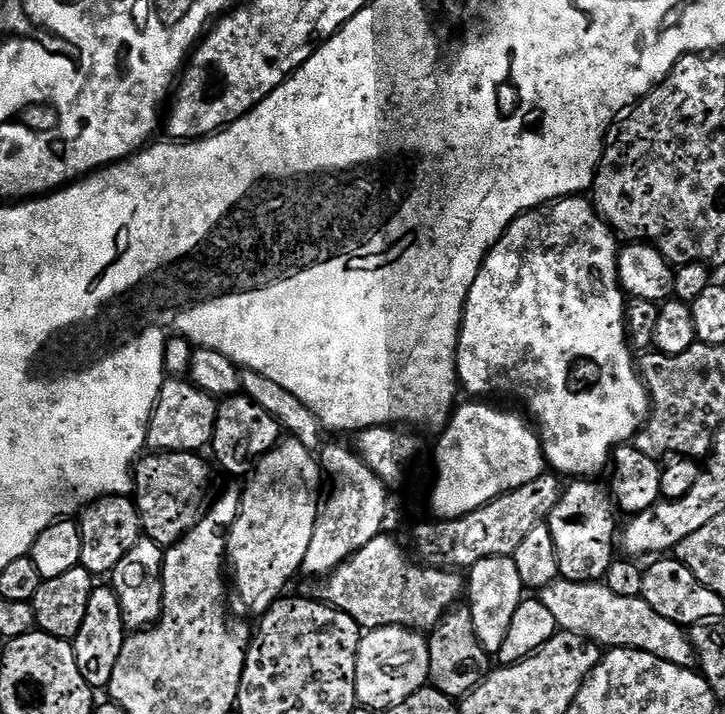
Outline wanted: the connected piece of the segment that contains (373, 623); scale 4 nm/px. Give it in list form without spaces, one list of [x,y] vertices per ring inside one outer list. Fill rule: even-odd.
[[[388,535],[375,536],[362,546],[362,550],[339,564],[327,577],[328,585],[317,583],[320,585],[315,595],[326,597],[332,607],[350,614],[350,618],[358,621],[364,630],[386,626],[431,630],[447,612],[461,603],[466,592],[465,577],[456,570],[417,562],[404,553],[403,546],[394,537]]]

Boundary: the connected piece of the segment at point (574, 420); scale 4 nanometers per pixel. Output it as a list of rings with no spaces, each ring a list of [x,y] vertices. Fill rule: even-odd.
[[[580,194],[565,196],[551,206],[541,206],[523,213],[504,231],[500,241],[489,250],[488,256],[482,262],[482,270],[478,270],[474,286],[470,286],[464,317],[460,323],[460,337],[456,343],[456,379],[459,387],[463,391],[465,388],[472,398],[488,398],[491,397],[488,396],[491,392],[497,392],[500,396],[513,396],[514,399],[521,400],[525,408],[523,411],[532,412],[531,419],[540,437],[547,467],[553,473],[563,474],[565,477],[568,475],[568,478],[599,477],[599,472],[609,467],[613,451],[627,445],[643,428],[650,411],[648,388],[640,379],[634,349],[629,343],[628,326],[625,324],[626,293],[620,287],[620,253],[616,240],[618,241],[617,233],[612,231],[612,227],[596,211],[591,199]]]

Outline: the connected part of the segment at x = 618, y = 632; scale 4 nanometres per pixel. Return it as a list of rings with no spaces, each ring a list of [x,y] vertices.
[[[561,578],[539,589],[538,599],[542,606],[550,609],[550,614],[554,614],[557,629],[585,636],[601,649],[633,648],[654,654],[666,662],[674,662],[674,666],[693,667],[691,635],[681,625],[670,622],[670,618],[662,618],[662,614],[658,614],[658,610],[651,608],[641,597],[622,598],[603,582],[583,584]]]

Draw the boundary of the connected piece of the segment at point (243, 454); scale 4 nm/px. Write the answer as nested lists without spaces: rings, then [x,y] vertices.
[[[243,394],[225,396],[217,403],[216,421],[210,452],[216,455],[216,460],[232,476],[247,477],[257,460],[263,458],[271,448],[276,447],[282,439],[282,429],[278,421],[258,402],[254,402]]]

